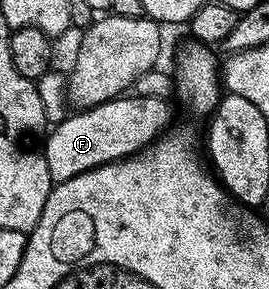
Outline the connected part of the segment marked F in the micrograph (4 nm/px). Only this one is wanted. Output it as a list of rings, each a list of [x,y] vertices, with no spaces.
[[[131,95],[114,98],[90,109],[81,110],[64,118],[55,124],[45,138],[42,150],[51,182],[58,184],[74,178],[84,171],[92,170],[97,166],[106,165],[112,161],[139,154],[143,149],[149,148],[162,134],[160,134],[170,121],[170,107],[158,97],[130,97]]]

